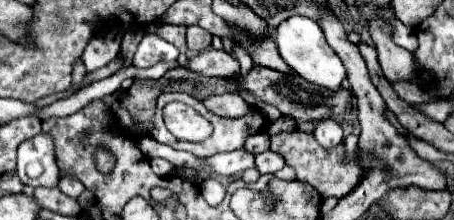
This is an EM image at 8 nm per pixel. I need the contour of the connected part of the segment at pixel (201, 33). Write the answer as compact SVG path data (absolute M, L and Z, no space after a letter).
M188 25L186 27L186 41L188 41L188 49L192 49L192 51L204 51L210 45L212 35L206 33L206 29L202 29L202 27Z

